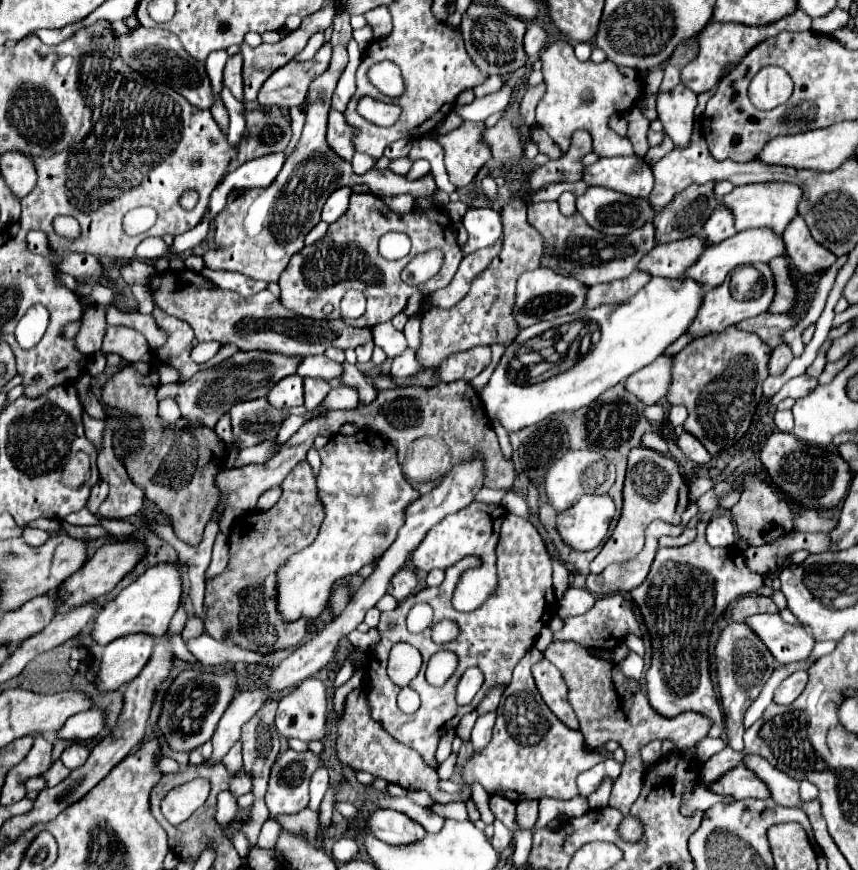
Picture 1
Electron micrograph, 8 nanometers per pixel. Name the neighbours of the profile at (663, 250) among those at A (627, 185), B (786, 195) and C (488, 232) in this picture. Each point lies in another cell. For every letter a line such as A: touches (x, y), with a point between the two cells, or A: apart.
A: apart
B: apart
C: apart

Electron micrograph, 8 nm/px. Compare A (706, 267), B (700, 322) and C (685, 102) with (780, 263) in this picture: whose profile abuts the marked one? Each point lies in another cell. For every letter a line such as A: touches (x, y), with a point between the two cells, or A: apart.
A: touches (776, 257)
B: touches (774, 285)
C: apart

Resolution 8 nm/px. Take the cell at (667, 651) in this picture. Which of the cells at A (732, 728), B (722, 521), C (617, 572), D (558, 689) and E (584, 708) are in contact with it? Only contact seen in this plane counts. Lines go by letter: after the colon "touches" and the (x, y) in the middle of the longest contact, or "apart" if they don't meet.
A: touches (723, 715)
B: touches (710, 544)
C: touches (647, 575)
D: apart
E: touches (676, 713)

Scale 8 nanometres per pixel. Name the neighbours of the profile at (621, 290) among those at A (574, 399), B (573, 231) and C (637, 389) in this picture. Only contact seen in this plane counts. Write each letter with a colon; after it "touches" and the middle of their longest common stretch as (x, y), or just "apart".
A: touches (621, 302)
B: touches (613, 280)
C: apart

